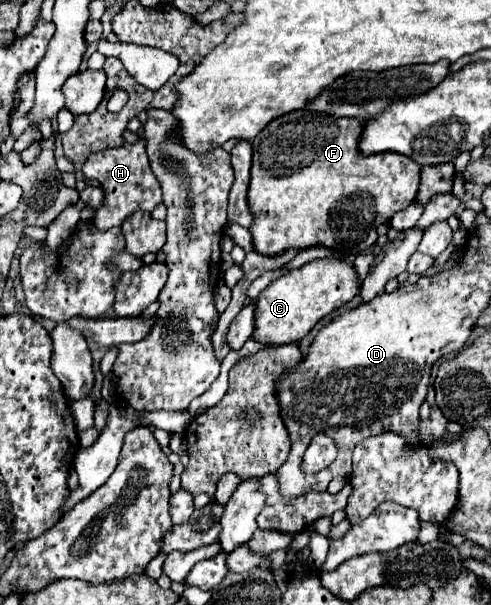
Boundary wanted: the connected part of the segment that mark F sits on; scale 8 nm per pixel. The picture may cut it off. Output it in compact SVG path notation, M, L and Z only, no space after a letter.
M296 110L296 114L284 114L284 118L276 118L276 122L272 122L272 126L268 126L268 130L262 130L256 138L254 138L254 158L252 158L252 180L250 180L250 190L248 190L248 204L254 212L254 226L250 228L252 238L254 238L254 248L260 254L280 254L282 250L288 248L310 248L316 244L334 248L344 252L346 256L356 256L366 252L378 238L376 228L380 224L388 224L390 218L404 210L404 206L412 204L418 188L420 188L420 166L416 166L416 162L412 162L412 158L404 158L404 154L392 154L392 152L384 152L384 154L360 154L360 150L356 150L356 146L360 144L360 128L364 124L356 118L336 118L324 112L310 112L310 110Z

